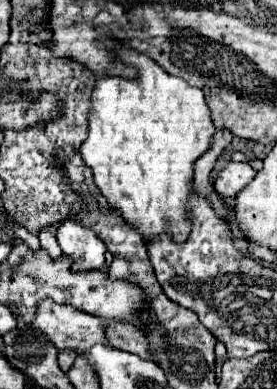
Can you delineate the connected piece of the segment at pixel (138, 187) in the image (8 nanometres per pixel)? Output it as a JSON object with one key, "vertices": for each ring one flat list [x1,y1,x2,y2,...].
{"vertices":[[102,39,106,47,114,49,116,55,138,69,138,79,122,79,122,77,100,77,96,81,92,93,92,111,90,111,90,127,88,139,80,147,82,161,92,169,94,183,106,197,112,209,116,209,122,219,132,225,146,243,150,243,158,235,168,235,174,243,184,243,192,229,192,213,188,205,188,197,192,193,192,177,194,177,194,163,202,157,216,133,212,123,210,109,204,101,202,91,198,87,188,85,184,79,174,75,166,75,152,59,146,55,138,55,138,51,120,45,110,39]]}

